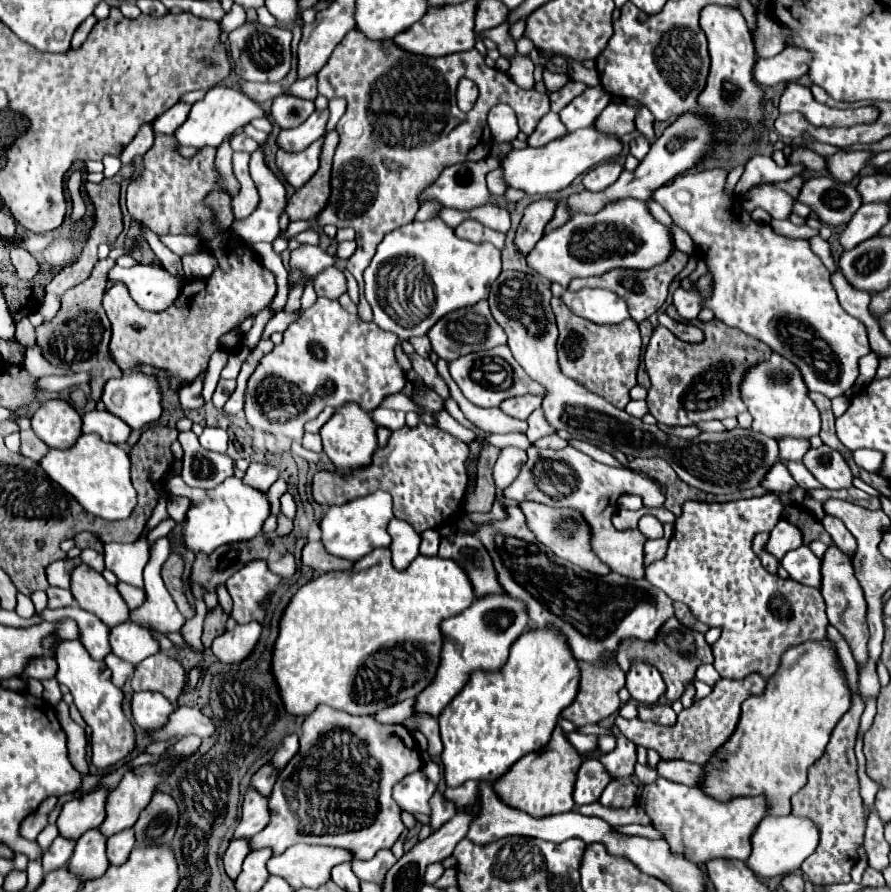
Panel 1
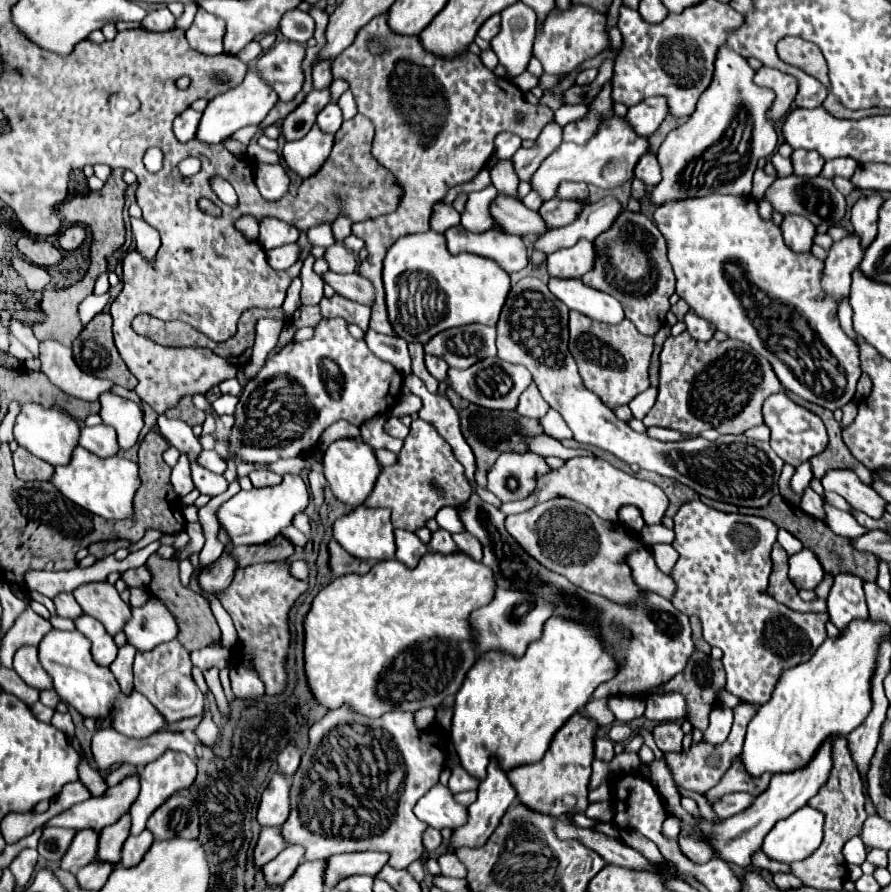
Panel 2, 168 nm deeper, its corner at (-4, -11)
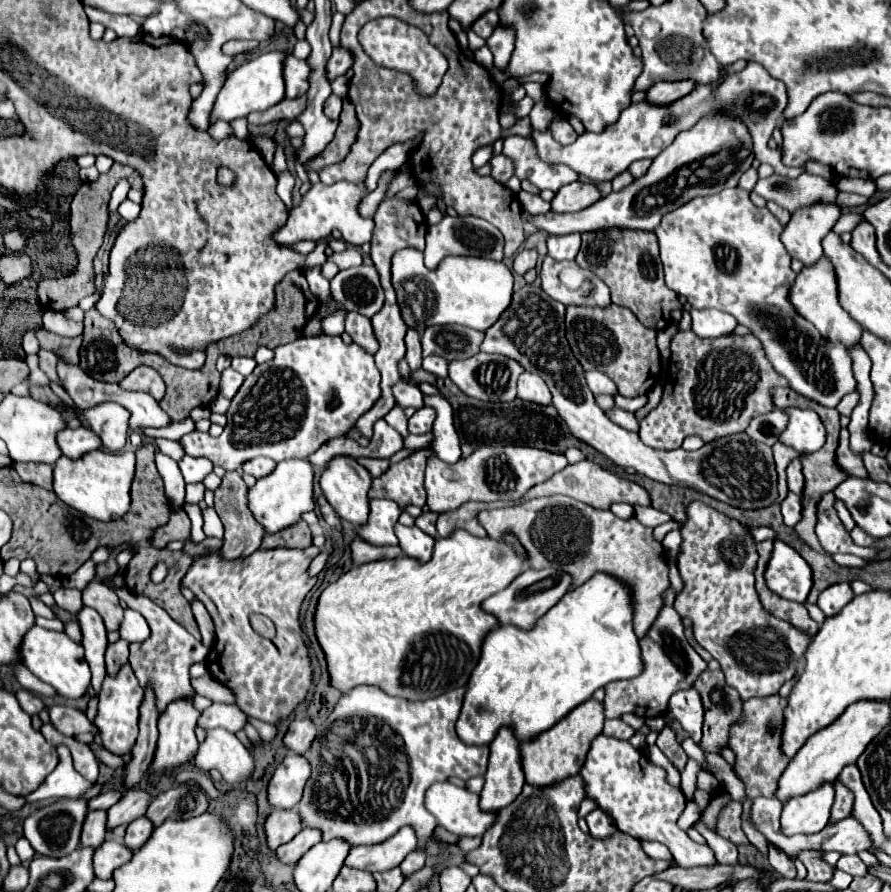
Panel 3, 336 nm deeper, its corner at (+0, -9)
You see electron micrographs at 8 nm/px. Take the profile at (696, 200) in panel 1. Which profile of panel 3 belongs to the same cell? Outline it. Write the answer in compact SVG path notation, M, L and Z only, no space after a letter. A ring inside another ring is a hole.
M736 186L712 196L694 198L664 216L662 224L654 232L660 244L660 258L668 288L672 288L678 296L684 296L692 308L716 308L732 314L742 326L748 326L764 344L766 356L774 368L788 378L790 388L828 408L834 408L846 394L856 390L852 358L844 346L824 340L808 320L796 316L796 310L788 302L788 290L796 274L790 268L792 258L780 242L782 224L776 216L772 216L772 212L768 212L768 208L754 206L750 202L750 192Z

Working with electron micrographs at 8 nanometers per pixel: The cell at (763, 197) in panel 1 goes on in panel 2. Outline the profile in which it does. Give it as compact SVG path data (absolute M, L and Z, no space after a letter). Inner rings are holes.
M784 214L784 222L780 224L784 242L790 250L794 252L806 252L812 246L812 238L816 234L816 228L808 218L804 216L794 216L794 214Z

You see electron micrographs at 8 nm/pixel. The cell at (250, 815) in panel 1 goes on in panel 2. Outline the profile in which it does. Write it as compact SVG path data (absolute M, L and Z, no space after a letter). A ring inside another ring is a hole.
M276 772L268 784L268 788L262 792L262 800L258 806L258 824L260 826L282 826L288 818L288 790L290 790L290 778Z

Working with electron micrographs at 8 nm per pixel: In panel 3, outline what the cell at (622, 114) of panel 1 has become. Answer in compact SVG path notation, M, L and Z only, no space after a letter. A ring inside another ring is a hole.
M678 80L678 82L656 82L650 90L646 100L652 104L670 104L694 90L694 80Z

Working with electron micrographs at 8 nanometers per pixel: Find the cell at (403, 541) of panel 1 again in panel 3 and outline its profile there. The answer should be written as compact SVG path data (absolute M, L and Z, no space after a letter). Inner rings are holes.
M396 524L396 536L400 540L400 548L404 554L418 558L422 562L428 562L432 558L432 546L436 540L426 532L420 532L420 528L416 526L408 528L402 524Z

